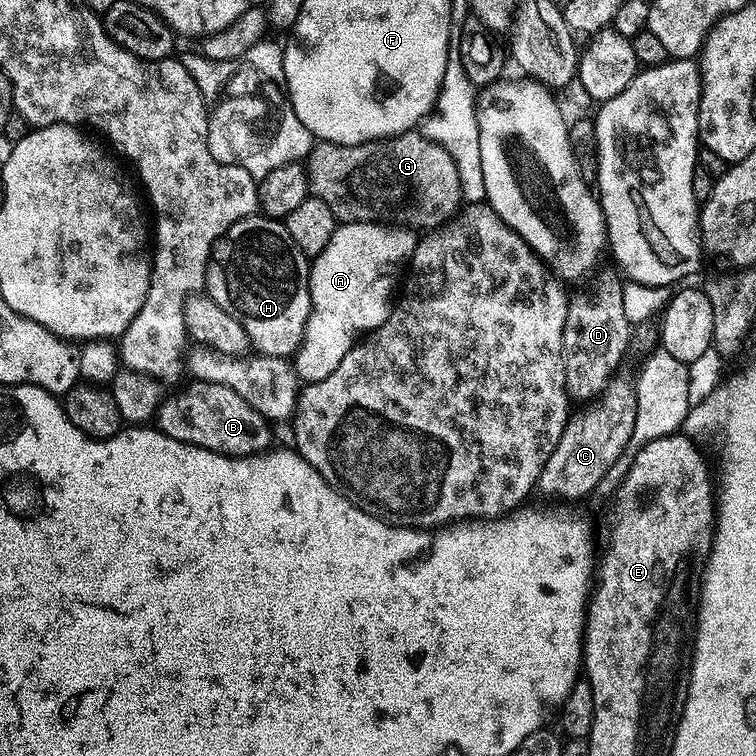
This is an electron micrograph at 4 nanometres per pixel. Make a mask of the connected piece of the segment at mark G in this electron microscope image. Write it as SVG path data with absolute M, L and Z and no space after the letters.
M413 130L411 132L403 132L401 136L390 136L387 140L374 140L366 144L330 144L320 142L313 147L312 151L306 157L306 175L308 178L309 193L318 198L322 198L322 202L326 202L326 206L330 206L330 210L337 214L343 213L345 217L360 218L364 212L364 208L373 208L376 212L437 212L440 218L448 218L453 215L461 207L462 193L460 191L460 179L458 172L454 166L454 162L450 158L450 154L446 154L444 150L432 140L428 140L423 131Z

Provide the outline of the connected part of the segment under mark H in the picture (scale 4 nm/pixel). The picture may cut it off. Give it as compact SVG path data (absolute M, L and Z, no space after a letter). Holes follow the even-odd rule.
M263 214L245 216L243 220L234 222L226 233L226 240L233 244L229 252L220 257L209 259L208 269L204 275L206 294L230 314L246 330L251 347L261 356L278 356L288 358L300 347L304 337L304 326L308 322L308 315L312 313L312 299L308 293L310 283L310 260L298 246L294 246L294 238L290 238L287 223L278 220L269 220ZM248 267L248 280L252 284L244 284L239 288L232 284L228 277L228 268Z

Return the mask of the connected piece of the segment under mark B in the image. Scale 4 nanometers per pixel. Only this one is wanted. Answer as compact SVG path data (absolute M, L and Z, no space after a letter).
M193 379L188 383L192 384L186 385L181 392L176 392L173 396L165 395L161 399L154 417L155 427L159 428L161 432L165 432L170 438L180 440L184 444L193 444L196 449L205 448L233 458L265 451L273 443L274 432L269 421L262 414L258 414L258 410L251 408L242 398L238 398L238 394L234 394L234 390L205 380Z

